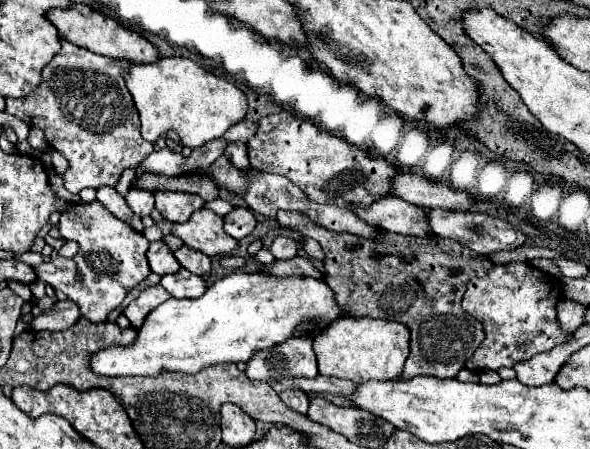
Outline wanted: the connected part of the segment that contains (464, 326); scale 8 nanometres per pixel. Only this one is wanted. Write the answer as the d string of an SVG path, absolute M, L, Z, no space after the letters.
M278 212L276 220L280 226L296 228L304 236L316 238L320 242L326 254L324 280L328 280L328 286L334 290L336 302L340 304L340 308L344 308L344 316L396 320L410 330L410 356L400 374L402 380L410 380L416 376L456 378L456 374L464 368L464 362L484 340L482 324L462 310L460 300L464 296L466 282L476 276L484 276L492 268L492 262L486 256L464 248L464 244L458 244L456 240L440 236L404 236L378 230L376 238L364 240L360 236L352 236L350 232L328 232L326 228L312 224L308 216L300 216L300 212Z

